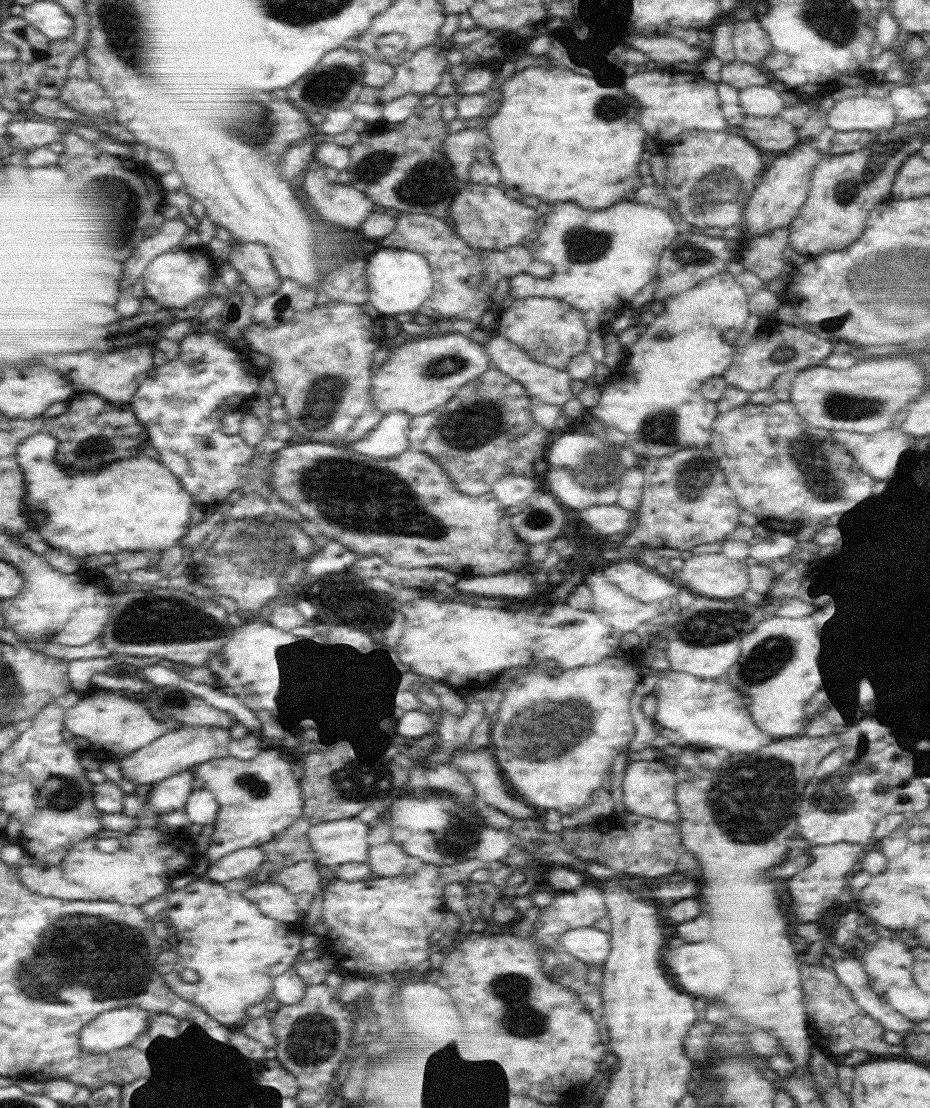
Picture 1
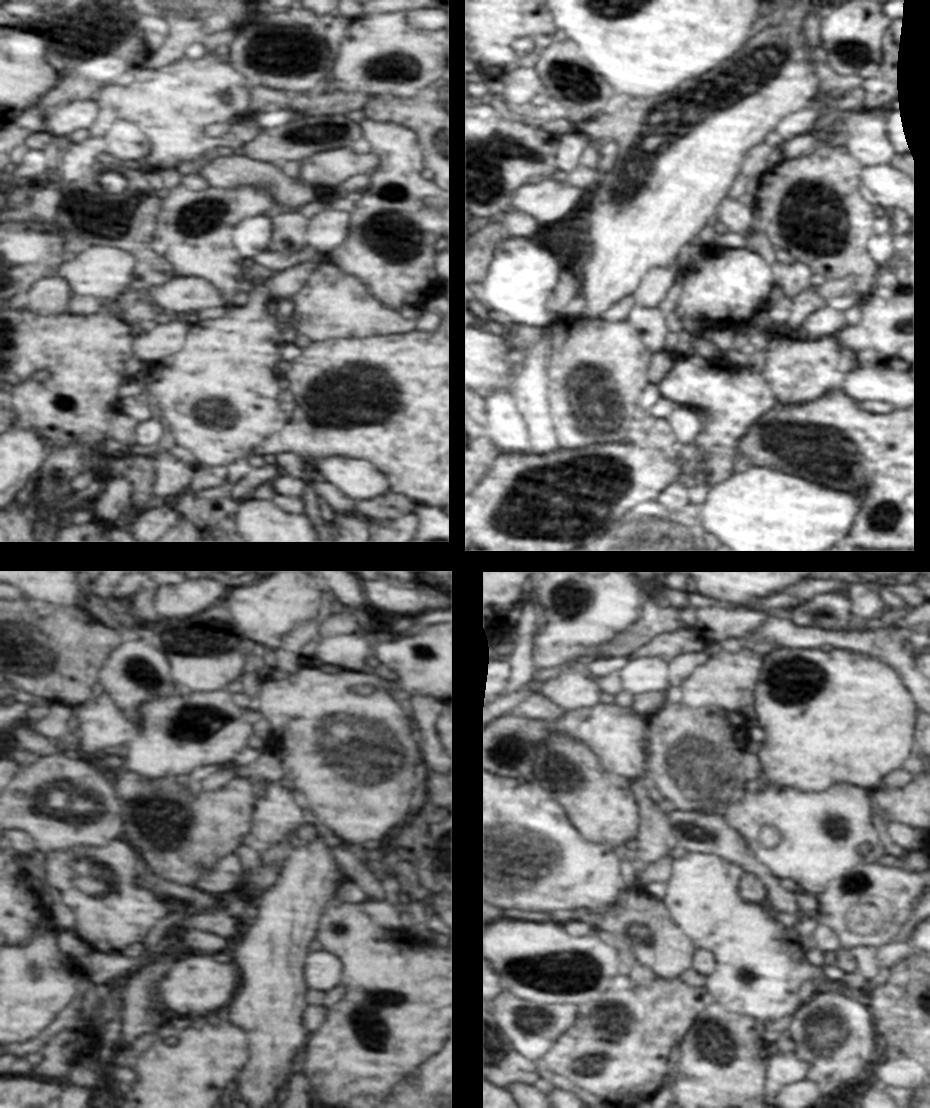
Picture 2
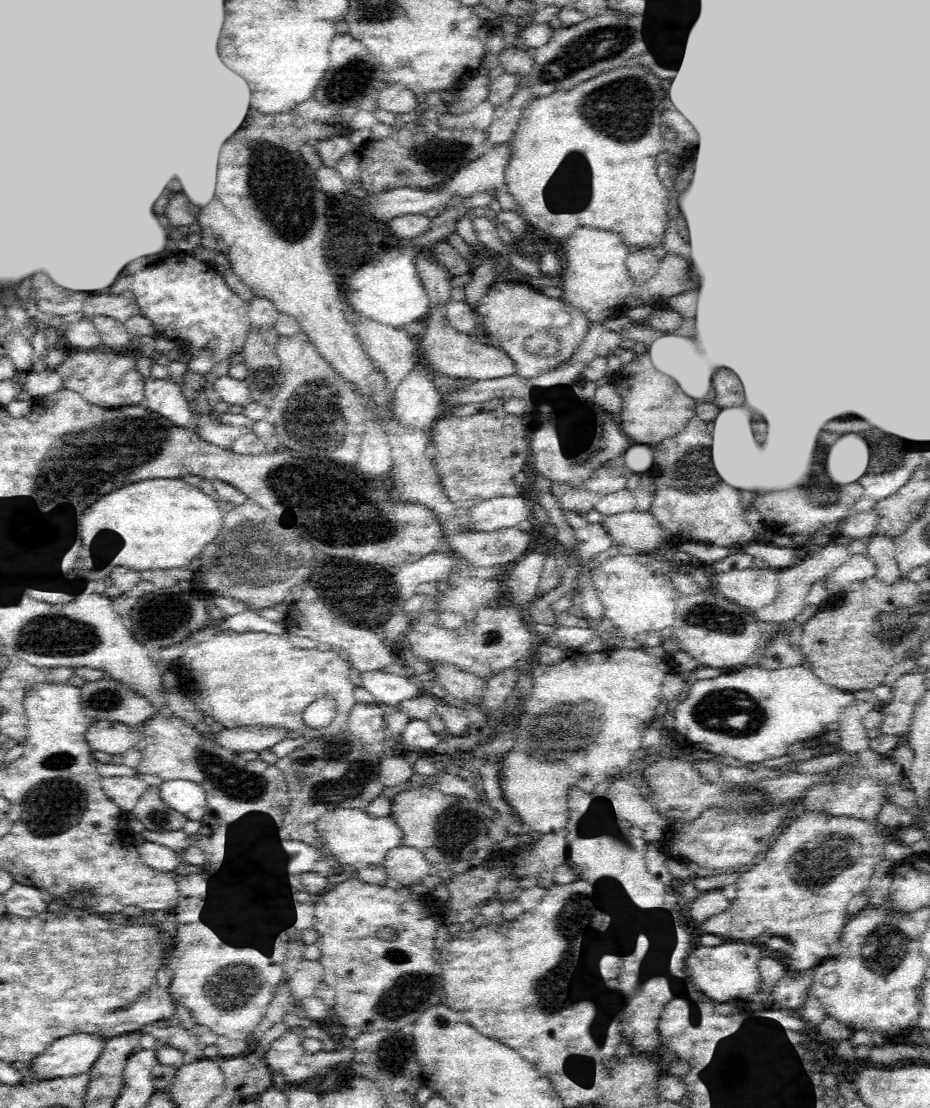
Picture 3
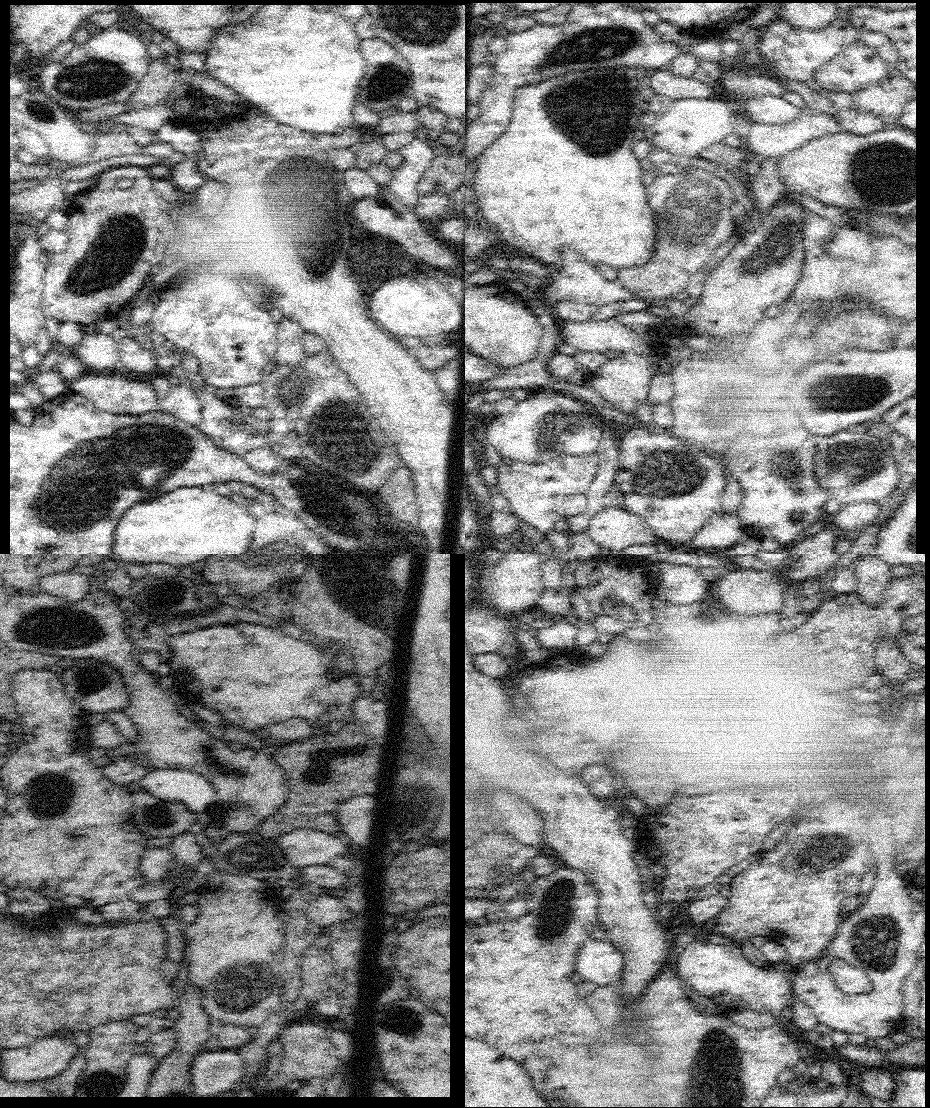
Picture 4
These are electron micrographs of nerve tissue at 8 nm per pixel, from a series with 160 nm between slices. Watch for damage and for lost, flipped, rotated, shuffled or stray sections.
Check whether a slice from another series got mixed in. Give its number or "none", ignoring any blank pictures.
none

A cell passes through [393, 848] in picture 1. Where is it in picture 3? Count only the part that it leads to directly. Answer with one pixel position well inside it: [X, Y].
[407, 866]

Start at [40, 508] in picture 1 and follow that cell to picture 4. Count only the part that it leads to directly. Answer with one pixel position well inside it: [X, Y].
[193, 534]

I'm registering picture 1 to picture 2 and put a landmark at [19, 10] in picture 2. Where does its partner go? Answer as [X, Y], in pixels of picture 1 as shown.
[428, 577]

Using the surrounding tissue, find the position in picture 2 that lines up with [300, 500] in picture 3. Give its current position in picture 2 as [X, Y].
[612, 497]

